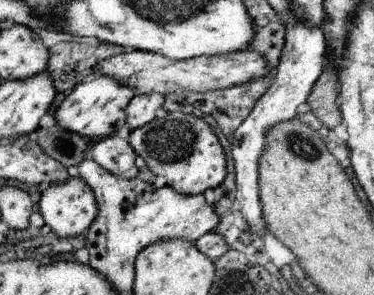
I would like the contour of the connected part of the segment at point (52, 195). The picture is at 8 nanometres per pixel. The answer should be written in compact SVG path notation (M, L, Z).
M71 174L67 178L67 182L63 184L51 184L49 188L45 188L39 194L39 212L45 220L45 226L51 228L51 232L55 232L59 238L77 238L81 234L85 234L91 226L91 222L95 222L99 208L97 208L97 200L95 200L95 192L91 190L91 186L87 186L87 182L75 174Z

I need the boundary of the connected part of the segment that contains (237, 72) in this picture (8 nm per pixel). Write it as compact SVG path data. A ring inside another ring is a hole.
M237 50L235 54L223 56L201 56L191 60L171 60L163 54L153 52L129 52L115 58L107 58L101 62L93 74L93 78L113 78L119 84L127 84L135 96L145 94L171 94L175 90L189 90L193 94L205 94L213 90L227 90L231 86L241 86L245 82L253 82L255 78L263 78L269 74L267 60L251 50Z

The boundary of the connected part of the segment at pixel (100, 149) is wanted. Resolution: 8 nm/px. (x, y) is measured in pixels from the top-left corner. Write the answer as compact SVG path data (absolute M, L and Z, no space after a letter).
M107 136L101 142L95 142L89 146L87 156L95 160L103 170L111 172L113 176L119 176L123 180L135 180L137 178L137 168L133 166L135 160L135 150L127 140L121 140L115 136Z

